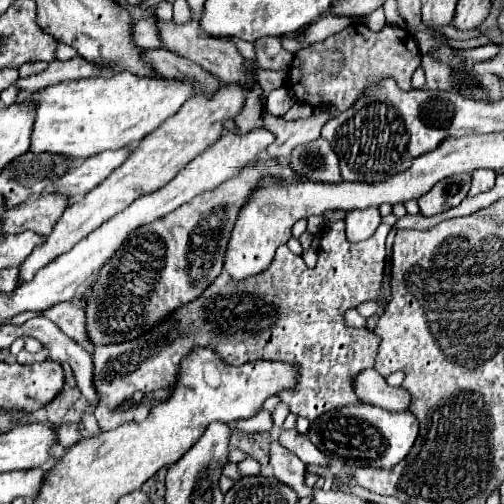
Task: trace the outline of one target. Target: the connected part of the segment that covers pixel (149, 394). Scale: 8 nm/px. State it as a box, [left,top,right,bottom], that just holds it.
[94,221,390,431]

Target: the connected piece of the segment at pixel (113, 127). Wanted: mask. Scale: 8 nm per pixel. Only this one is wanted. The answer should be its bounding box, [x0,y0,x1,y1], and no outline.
[30,71,194,161]

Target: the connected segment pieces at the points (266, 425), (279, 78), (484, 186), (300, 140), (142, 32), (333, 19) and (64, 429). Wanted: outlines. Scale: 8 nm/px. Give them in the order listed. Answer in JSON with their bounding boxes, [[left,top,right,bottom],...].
[[230,411,272,433],[258,69,288,97],[470,169,496,193],[268,113,330,157],[132,19,162,49],[310,15,350,45],[56,425,84,447]]

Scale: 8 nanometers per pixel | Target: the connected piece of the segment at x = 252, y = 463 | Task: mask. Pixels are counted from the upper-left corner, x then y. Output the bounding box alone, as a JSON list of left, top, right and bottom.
[238,457,260,475]

